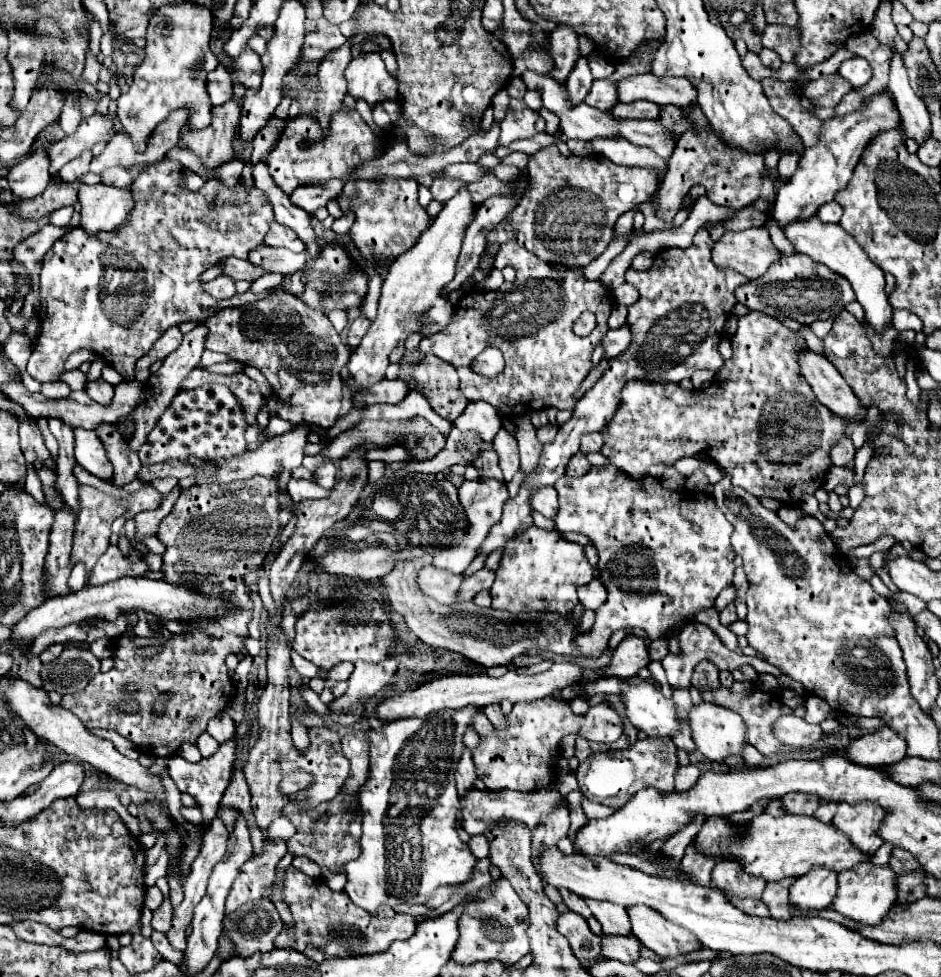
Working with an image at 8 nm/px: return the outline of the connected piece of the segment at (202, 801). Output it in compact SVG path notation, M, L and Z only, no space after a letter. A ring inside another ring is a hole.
M229 740L229 742L221 744L219 750L217 750L213 756L203 758L203 760L197 762L197 764L191 764L191 762L183 760L183 758L177 756L177 754L169 758L169 776L171 776L171 780L177 784L179 792L191 794L191 796L199 802L199 808L201 808L201 812L203 812L203 822L213 820L213 818L217 816L219 800L221 800L225 788L227 788L229 782L231 782L233 760L235 760L235 740Z

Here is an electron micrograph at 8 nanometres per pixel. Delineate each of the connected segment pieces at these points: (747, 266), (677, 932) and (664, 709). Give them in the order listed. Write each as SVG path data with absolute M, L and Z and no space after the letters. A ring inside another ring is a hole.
M765 228L725 232L713 246L713 262L717 268L731 268L747 278L763 276L777 258L779 252Z
M629 908L629 918L631 918L631 930L633 934L653 950L657 956L663 960L667 958L679 958L689 952L701 950L699 940L691 936L685 928L679 928L677 924L671 924L659 912L651 912L651 908Z
M649 684L623 688L621 700L627 706L627 718L649 738L673 738L679 730L681 716L673 698L665 698Z

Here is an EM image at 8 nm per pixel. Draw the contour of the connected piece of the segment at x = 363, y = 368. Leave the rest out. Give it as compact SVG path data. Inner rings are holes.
M461 188L451 200L445 202L435 222L419 236L415 246L409 248L389 266L389 272L383 280L377 316L359 348L353 350L351 360L347 364L351 374L347 384L353 392L355 388L369 388L371 384L385 378L385 368L389 364L387 358L391 350L405 342L409 334L421 332L423 336L429 336L447 328L447 324L455 316L455 306L441 294L441 290L455 276L455 264L459 258L461 242L467 226L475 220L475 212L477 206L469 190Z

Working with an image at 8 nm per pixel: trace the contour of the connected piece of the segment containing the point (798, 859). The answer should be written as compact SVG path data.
M761 814L741 828L733 826L729 820L705 820L699 834L693 838L693 846L697 852L713 856L715 860L737 860L741 862L743 872L767 882L799 878L813 866L825 866L829 870L841 872L863 862L863 856L855 852L853 844L847 844L847 838L841 832L835 832L831 824L823 824L813 816L773 818L769 814Z

